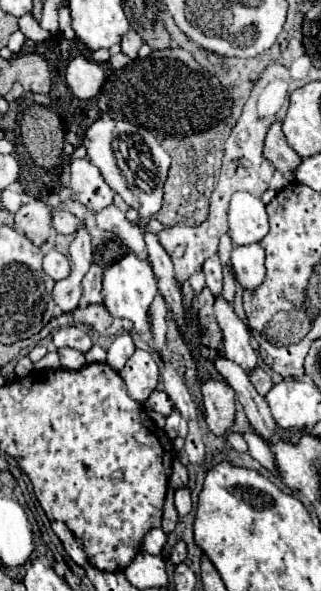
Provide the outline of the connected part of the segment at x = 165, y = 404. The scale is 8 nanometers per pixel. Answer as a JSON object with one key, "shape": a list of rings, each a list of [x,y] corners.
{"shape":[[[152,391],[148,401],[146,401],[146,407],[152,409],[152,411],[162,413],[164,417],[168,417],[172,413],[172,409],[174,409],[174,403],[170,401],[170,397],[164,391]]]}

